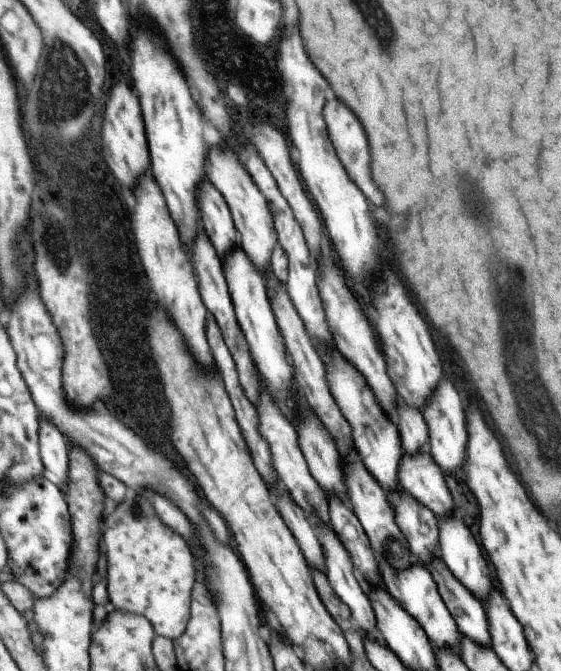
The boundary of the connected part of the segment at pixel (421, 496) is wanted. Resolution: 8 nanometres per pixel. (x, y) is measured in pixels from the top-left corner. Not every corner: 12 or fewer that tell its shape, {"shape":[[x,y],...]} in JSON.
{"shape":[[430,452],[405,453],[401,490],[438,520],[451,508],[440,465]]}

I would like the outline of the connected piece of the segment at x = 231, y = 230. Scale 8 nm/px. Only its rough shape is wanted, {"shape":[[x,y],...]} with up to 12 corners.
{"shape":[[207,178],[197,190],[199,224],[218,259],[240,244],[231,210]]}

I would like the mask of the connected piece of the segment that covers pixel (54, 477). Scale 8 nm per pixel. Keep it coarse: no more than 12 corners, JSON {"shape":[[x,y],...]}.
{"shape":[[41,416],[40,447],[47,479],[63,489],[70,438]]}

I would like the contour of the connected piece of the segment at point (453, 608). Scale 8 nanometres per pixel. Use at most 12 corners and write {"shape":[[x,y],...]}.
{"shape":[[441,557],[428,568],[456,627],[489,647],[481,603]]}

